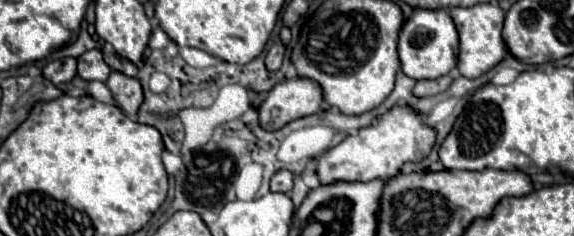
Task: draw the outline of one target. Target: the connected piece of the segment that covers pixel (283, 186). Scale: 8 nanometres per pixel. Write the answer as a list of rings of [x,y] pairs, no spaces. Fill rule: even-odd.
[[[278,170],[272,180],[270,180],[270,190],[272,192],[284,192],[290,194],[292,192],[292,178],[294,174],[290,170]]]

